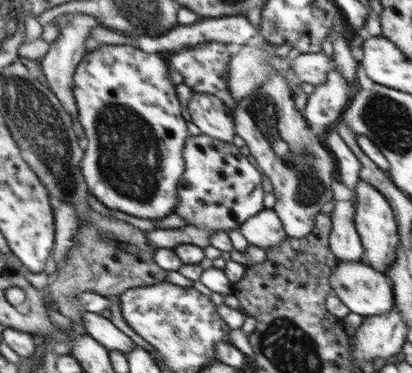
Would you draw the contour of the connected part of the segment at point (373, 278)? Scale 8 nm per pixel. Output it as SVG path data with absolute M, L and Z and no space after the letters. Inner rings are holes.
M337 260L328 281L333 294L337 295L350 312L364 317L374 317L389 312L396 304L393 287L387 282L387 277L363 261Z

